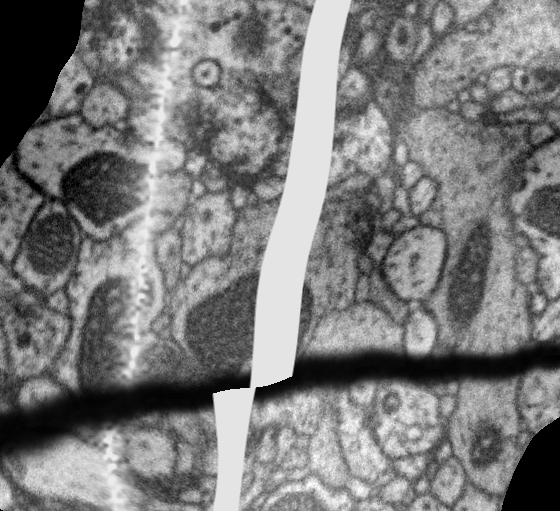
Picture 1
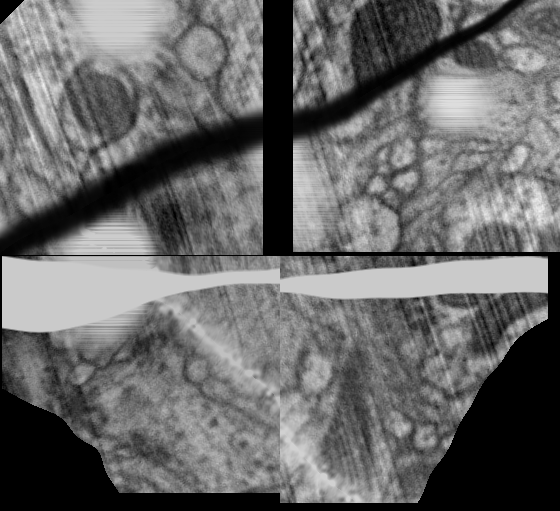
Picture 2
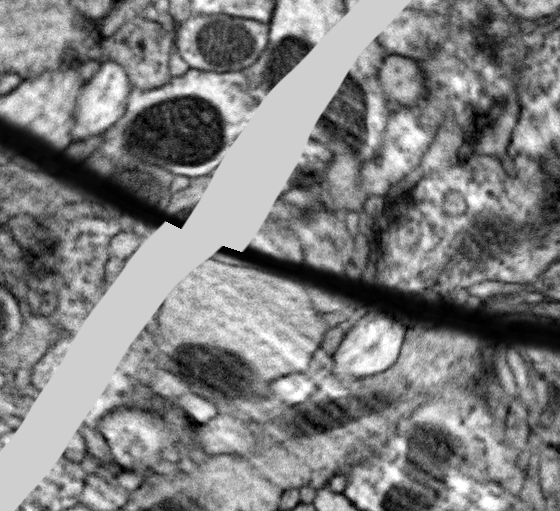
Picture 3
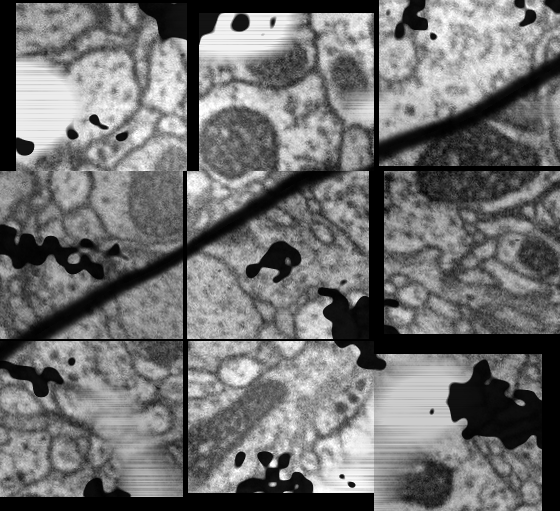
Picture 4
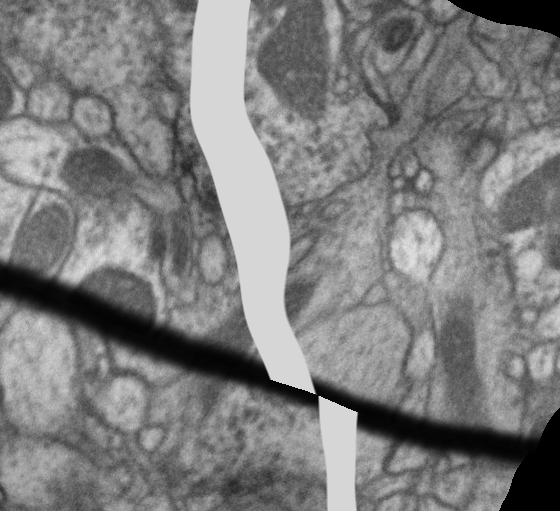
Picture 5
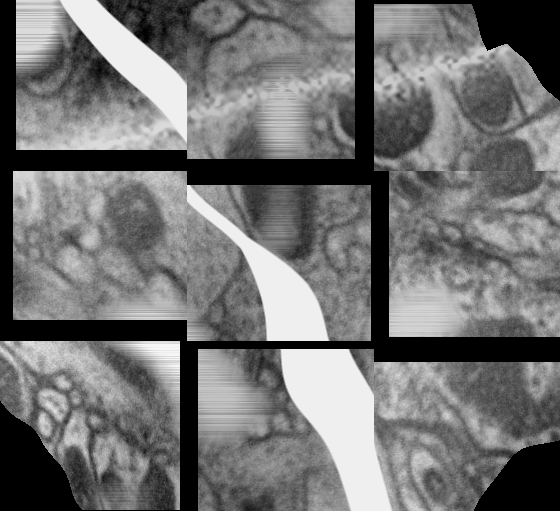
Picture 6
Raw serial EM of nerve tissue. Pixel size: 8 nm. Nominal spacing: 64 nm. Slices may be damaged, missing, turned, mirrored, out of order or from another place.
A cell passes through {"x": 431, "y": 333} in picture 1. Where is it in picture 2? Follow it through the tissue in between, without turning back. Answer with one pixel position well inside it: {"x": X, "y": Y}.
{"x": 315, "y": 376}

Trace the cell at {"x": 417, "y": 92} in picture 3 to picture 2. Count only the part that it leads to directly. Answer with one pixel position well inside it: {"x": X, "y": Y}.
{"x": 202, "y": 55}

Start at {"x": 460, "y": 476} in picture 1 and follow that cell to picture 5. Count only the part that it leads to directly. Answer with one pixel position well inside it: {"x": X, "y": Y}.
{"x": 454, "y": 488}

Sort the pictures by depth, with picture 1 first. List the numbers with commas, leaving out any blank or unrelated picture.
1, 3, 6, 5, 4, 2

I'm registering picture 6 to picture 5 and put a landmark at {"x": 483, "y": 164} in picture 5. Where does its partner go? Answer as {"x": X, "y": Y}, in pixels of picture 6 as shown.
{"x": 223, "y": 499}

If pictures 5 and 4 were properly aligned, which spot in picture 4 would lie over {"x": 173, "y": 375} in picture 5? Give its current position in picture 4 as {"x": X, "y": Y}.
{"x": 103, "y": 225}

